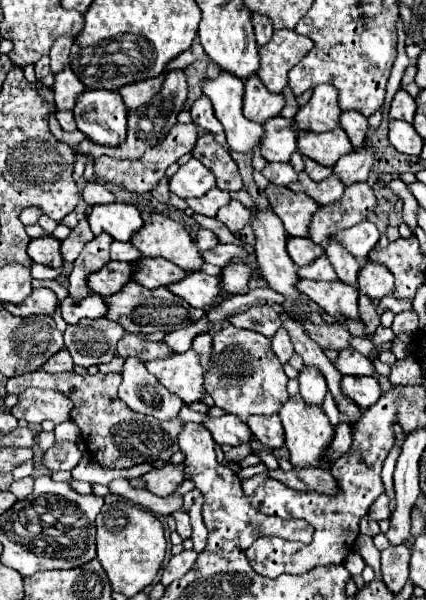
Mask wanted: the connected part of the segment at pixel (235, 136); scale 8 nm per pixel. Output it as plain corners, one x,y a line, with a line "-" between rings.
220,72
218,78
206,80
202,90
212,100
216,118
224,126
228,148
242,154
254,152
254,148
262,142
260,136
264,136
264,128
242,114
244,82
228,72

